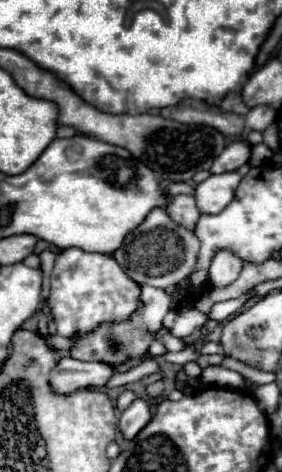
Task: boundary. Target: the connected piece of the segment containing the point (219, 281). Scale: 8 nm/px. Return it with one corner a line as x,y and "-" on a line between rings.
221,250
213,256
211,268
209,268
209,286
211,288
225,288
233,284
241,274
241,260
227,250

